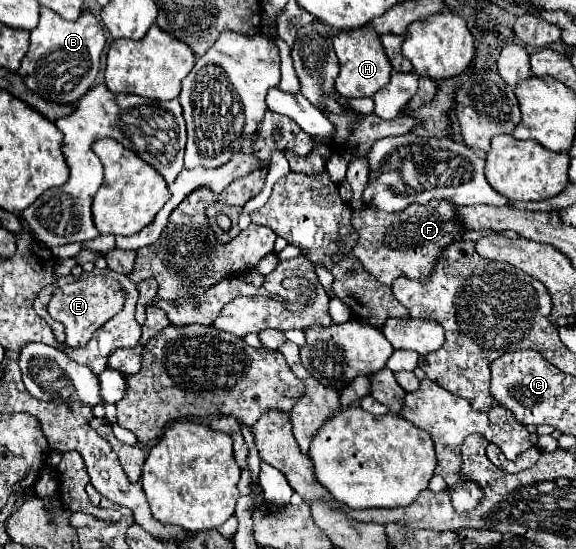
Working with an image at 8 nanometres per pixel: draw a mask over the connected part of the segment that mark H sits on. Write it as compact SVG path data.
M371 25L337 33L333 37L333 47L335 47L339 65L341 65L341 71L335 79L335 89L339 95L343 95L343 97L373 97L391 79L389 59L385 57L379 35Z

